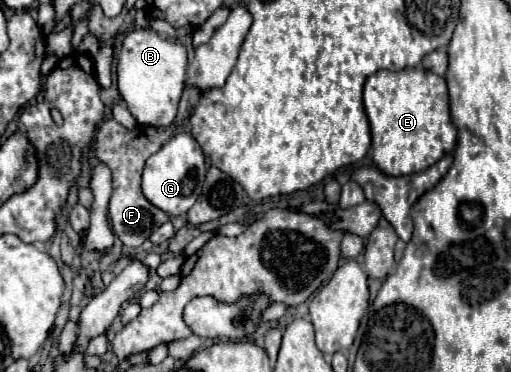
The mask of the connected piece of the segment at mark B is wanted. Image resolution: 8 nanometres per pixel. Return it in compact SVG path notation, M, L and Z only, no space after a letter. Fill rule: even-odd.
M133 29L125 35L117 59L117 89L139 125L167 127L177 115L177 105L185 87L187 47L175 43L155 29Z

